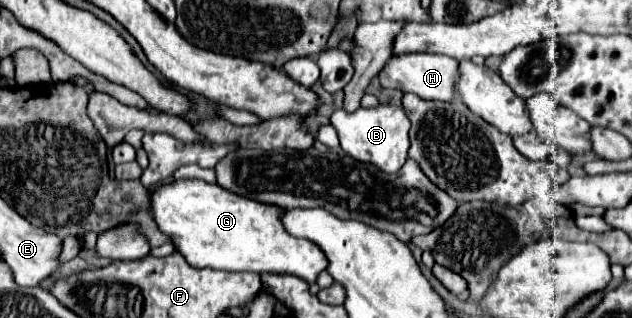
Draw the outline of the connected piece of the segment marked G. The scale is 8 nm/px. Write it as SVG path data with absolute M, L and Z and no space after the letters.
M173 181L153 191L153 217L163 233L171 237L177 251L193 267L209 267L223 271L251 271L251 273L275 273L275 275L295 275L307 283L315 283L319 273L327 269L327 257L319 245L309 239L299 239L287 233L283 225L283 207L271 203L259 203L255 199L245 199L241 195L229 193L217 183L207 181Z

